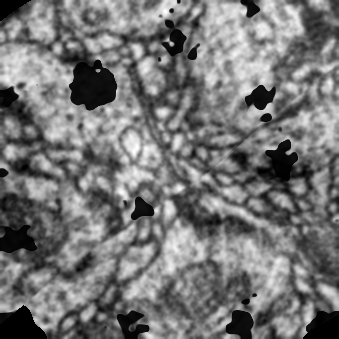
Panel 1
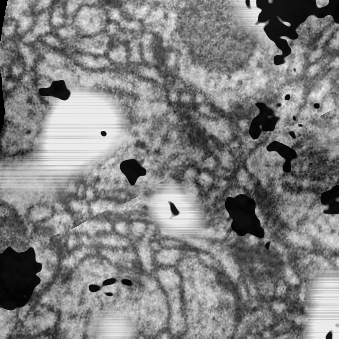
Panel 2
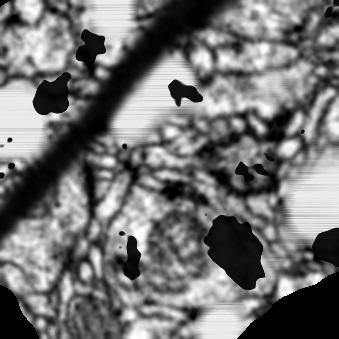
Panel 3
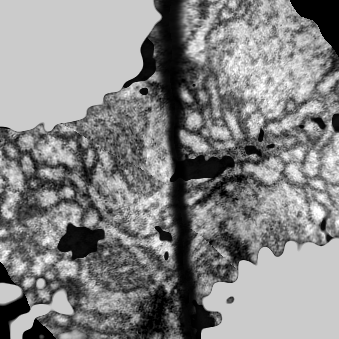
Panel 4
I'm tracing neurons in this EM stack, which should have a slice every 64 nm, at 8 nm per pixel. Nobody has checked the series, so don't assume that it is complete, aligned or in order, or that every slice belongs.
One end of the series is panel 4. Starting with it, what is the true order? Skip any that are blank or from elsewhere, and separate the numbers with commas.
4, 3, 2, 1

